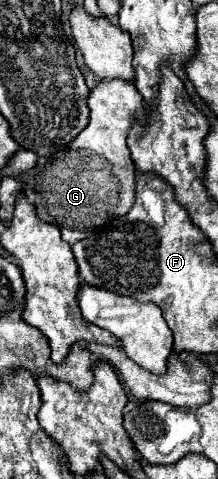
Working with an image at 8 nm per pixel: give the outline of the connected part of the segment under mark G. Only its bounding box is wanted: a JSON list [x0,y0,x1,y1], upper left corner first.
[33,80,147,244]

